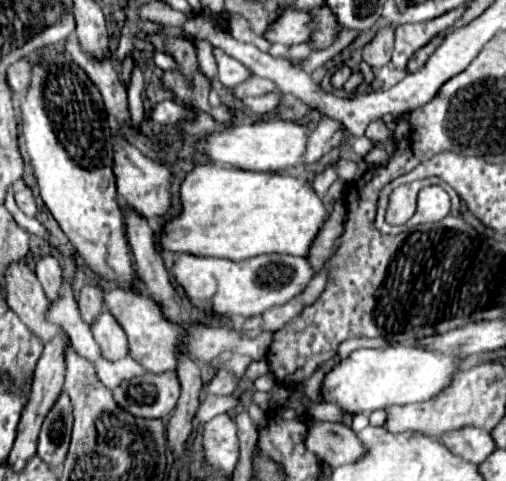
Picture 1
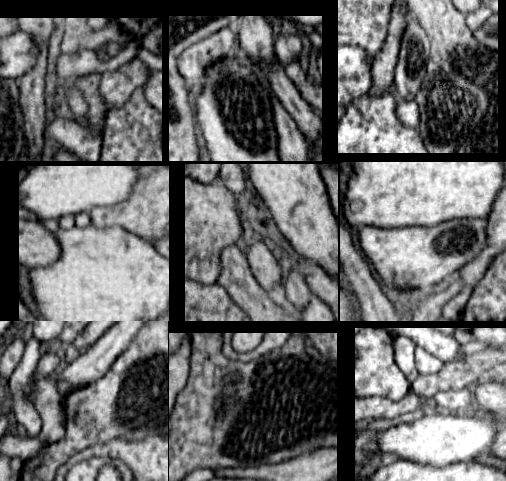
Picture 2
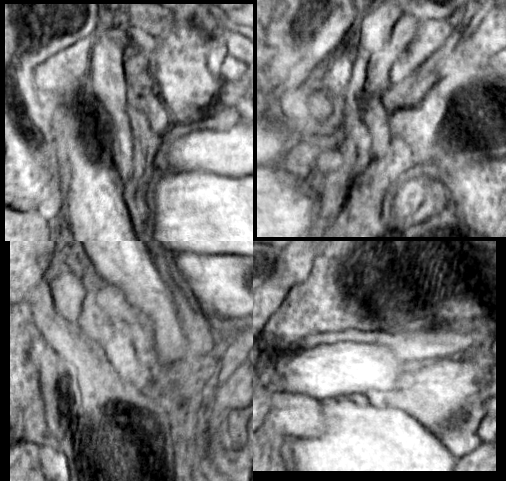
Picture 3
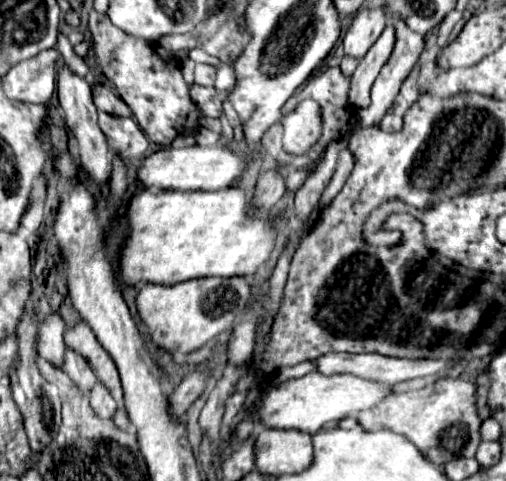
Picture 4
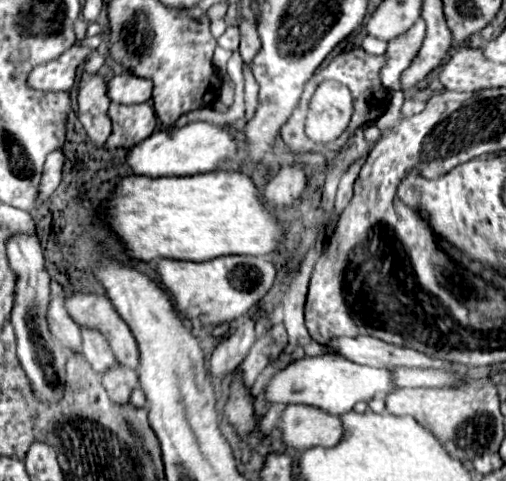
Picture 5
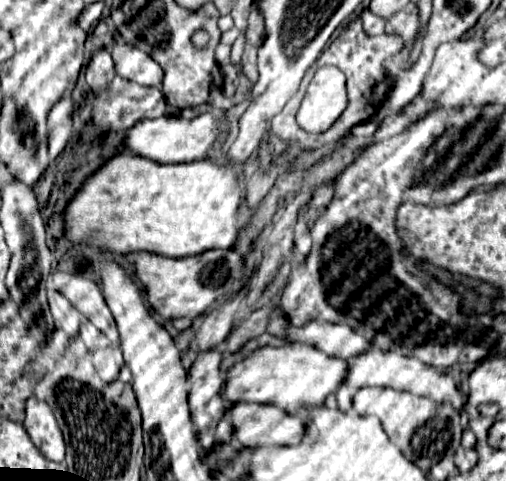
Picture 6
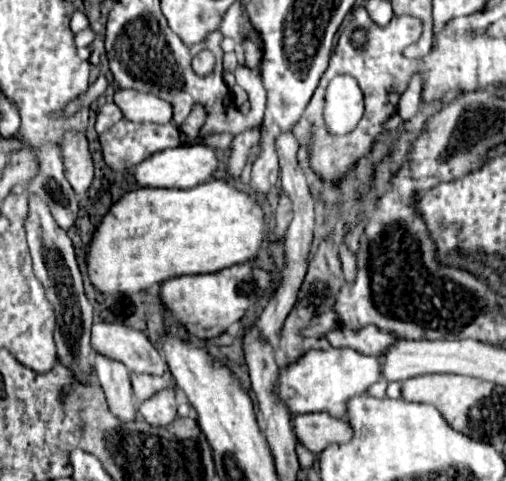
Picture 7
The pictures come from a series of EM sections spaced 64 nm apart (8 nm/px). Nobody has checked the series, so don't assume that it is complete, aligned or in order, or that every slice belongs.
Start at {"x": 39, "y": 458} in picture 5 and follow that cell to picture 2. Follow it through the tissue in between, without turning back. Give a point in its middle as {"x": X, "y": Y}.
{"x": 409, "y": 112}

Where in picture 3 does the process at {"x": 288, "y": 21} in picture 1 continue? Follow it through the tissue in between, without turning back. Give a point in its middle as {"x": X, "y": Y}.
{"x": 268, "y": 3}

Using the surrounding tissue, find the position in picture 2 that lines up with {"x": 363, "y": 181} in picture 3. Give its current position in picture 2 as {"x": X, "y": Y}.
{"x": 34, "y": 464}

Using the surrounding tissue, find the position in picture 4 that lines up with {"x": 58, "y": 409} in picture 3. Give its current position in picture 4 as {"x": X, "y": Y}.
{"x": 41, "y": 442}

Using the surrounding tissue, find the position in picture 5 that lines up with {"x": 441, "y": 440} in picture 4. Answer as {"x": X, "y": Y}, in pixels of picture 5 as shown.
{"x": 466, "y": 432}

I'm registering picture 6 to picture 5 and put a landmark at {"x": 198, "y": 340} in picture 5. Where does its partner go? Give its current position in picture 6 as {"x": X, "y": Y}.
{"x": 168, "y": 330}

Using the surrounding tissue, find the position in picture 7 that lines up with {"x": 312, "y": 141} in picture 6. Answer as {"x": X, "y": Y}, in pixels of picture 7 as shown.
{"x": 340, "y": 148}

